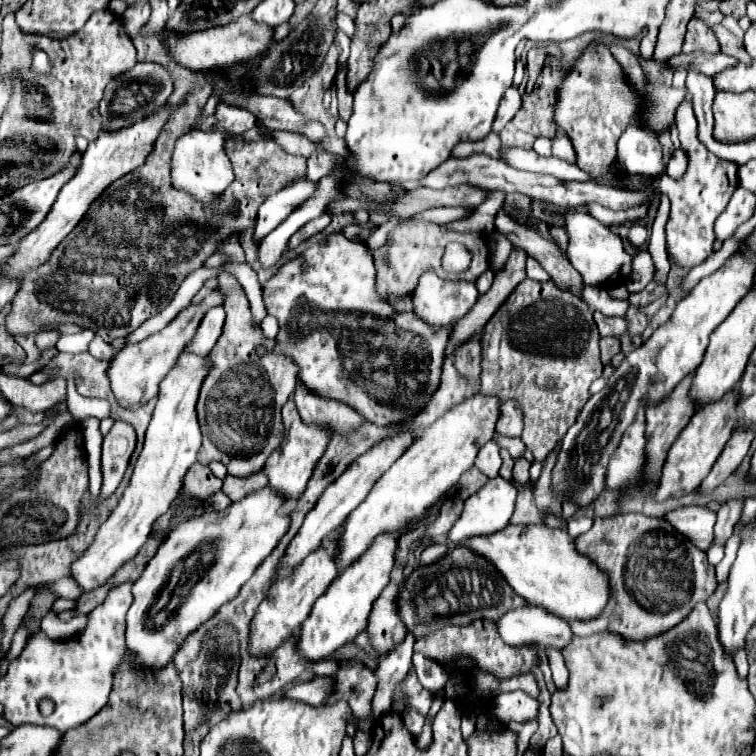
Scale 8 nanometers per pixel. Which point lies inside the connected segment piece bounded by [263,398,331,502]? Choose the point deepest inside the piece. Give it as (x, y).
(289, 467)

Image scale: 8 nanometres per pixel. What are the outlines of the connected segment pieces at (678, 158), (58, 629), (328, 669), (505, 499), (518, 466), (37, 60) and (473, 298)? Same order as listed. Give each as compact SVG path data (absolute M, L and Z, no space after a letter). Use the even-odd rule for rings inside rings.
M675 150L673 156L671 156L671 160L669 160L669 164L667 164L667 174L671 178L679 178L679 176L683 176L685 168L687 168L687 156L685 156L685 152L683 150Z
M47 612L41 620L41 630L53 640L69 640L87 626L89 614L77 614L69 622L61 622L55 612Z
M335 659L316 662L313 670L317 676L333 675L339 670L339 663Z
M501 476L489 480L479 492L475 492L473 496L465 500L465 514L461 514L455 526L447 532L447 540L453 546L457 546L461 540L467 540L473 536L485 536L485 534L499 532L511 520L511 514L515 510L515 498L517 498L517 490L509 480L503 480Z
M525 458L515 460L515 468L513 468L513 482L517 484L529 484L529 462Z
M43 50L35 51L32 58L32 69L35 72L49 72L51 70L51 62L49 56Z
M427 272L419 280L419 286L411 298L415 314L439 328L465 316L477 302L479 292L473 282L441 280Z

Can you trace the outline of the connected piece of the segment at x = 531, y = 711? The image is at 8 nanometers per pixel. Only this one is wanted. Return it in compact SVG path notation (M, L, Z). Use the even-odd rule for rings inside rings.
M521 690L499 694L493 700L493 704L495 704L495 716L505 724L537 718L537 708L539 708L537 700Z

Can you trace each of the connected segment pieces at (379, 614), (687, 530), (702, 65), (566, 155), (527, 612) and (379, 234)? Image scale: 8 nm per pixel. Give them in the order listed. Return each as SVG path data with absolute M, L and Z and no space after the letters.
M391 582L381 596L375 600L367 634L371 644L379 654L387 654L391 648L395 648L407 634L405 624L401 624L401 616L397 616L397 608L393 608L393 600L397 600L397 592L401 588L401 582Z
M683 506L667 512L663 516L681 532L687 540L691 540L697 548L707 550L713 538L713 526L715 526L715 514L703 506Z
M695 52L695 54L699 56L699 66L697 66L697 70L703 72L703 74L707 74L707 76L711 76L711 78L713 78L715 74L723 72L725 68L733 68L733 66L737 66L737 58L727 56L727 54L723 54L723 52L719 52L719 54Z
M563 134L555 136L555 140L553 140L553 156L561 158L561 160L567 160L567 162L575 162L575 150L573 150L567 136L563 136Z
M523 606L509 610L495 620L499 636L511 646L541 644L553 648L565 648L571 640L571 628L567 620L549 614L541 606Z
M389 220L389 222L385 222L385 224L381 224L371 236L369 236L369 240L367 240L367 244L371 246L371 248L379 248L381 244L385 244L385 238L387 238L387 234L395 228L395 224L399 224L399 222L403 222L403 220Z

